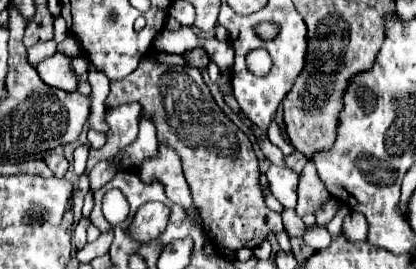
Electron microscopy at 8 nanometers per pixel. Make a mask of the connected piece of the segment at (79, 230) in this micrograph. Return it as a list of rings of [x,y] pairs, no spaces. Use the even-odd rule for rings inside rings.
[[[81,218],[79,222],[77,222],[75,230],[73,230],[73,244],[75,244],[75,248],[77,248],[77,250],[79,250],[79,248],[83,248],[86,244],[87,224],[89,224],[89,222],[87,222],[85,218]]]

